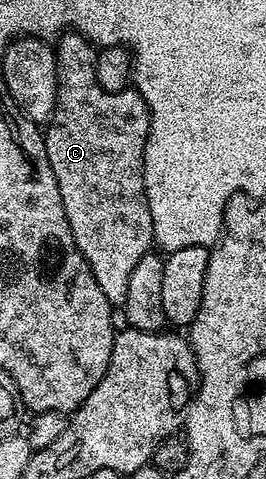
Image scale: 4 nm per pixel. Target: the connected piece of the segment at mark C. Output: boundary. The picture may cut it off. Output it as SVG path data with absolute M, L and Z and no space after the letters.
M67 33L58 43L54 48L58 71L56 107L45 127L49 165L53 165L53 177L57 177L57 185L61 189L61 205L65 205L65 217L69 221L69 229L73 229L77 249L81 249L93 277L97 277L101 293L105 293L111 304L121 305L125 301L125 293L129 293L133 268L141 257L149 254L155 243L153 217L149 213L143 180L143 158L151 114L138 91L106 91L95 82L97 51L86 35Z

